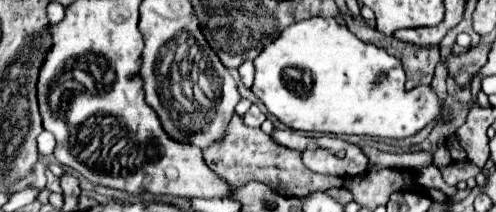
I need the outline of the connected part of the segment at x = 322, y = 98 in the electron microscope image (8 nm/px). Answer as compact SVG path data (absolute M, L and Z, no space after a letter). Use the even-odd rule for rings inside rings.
M308 18L294 22L254 58L254 68L256 76L252 92L258 96L258 100L264 102L268 112L282 124L314 136L332 132L378 138L408 138L422 130L430 120L434 120L442 108L430 86L420 86L410 92L404 88L406 78L398 58L390 56L374 44L362 42L346 28L346 24L338 24L334 18ZM380 72L384 72L386 78L376 82Z

